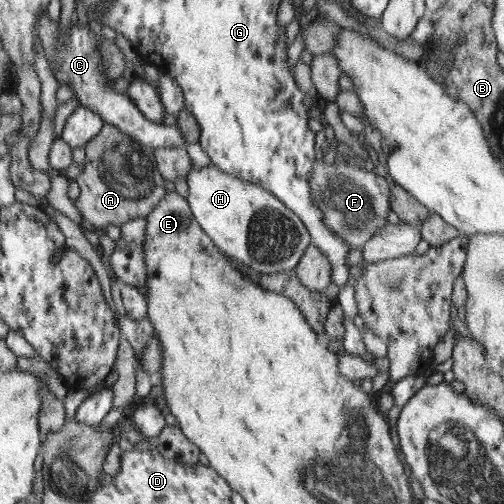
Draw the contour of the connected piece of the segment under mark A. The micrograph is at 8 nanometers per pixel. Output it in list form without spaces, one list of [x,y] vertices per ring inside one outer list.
[[[104,124],[101,131],[84,147],[86,152],[84,169],[75,178],[80,186],[80,195],[73,202],[84,220],[93,225],[97,232],[106,230],[108,226],[122,227],[136,218],[145,219],[154,206],[165,197],[166,180],[157,169],[157,160],[152,147],[138,142],[110,124]]]

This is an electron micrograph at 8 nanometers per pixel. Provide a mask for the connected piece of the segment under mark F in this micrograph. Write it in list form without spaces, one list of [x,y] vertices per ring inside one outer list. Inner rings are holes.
[[[316,160],[308,175],[312,202],[322,210],[323,224],[327,230],[340,236],[350,249],[364,246],[373,234],[387,226],[388,212],[391,210],[389,183],[387,177],[374,173],[374,170],[365,169],[360,161],[327,164]]]

